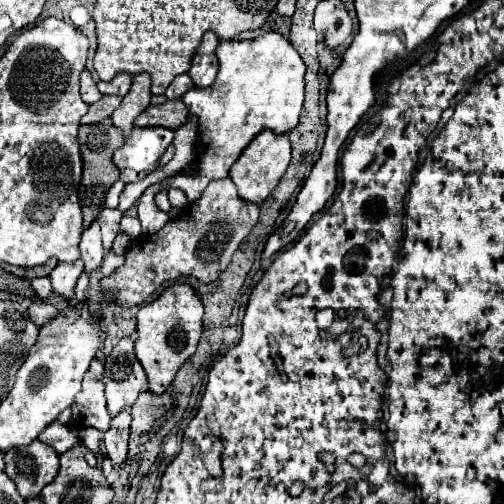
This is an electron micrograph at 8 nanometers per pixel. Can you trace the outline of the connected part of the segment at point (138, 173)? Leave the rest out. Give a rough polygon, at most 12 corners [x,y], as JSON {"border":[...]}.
{"border":[[134,128],[114,152],[122,182],[158,168],[170,128]]}

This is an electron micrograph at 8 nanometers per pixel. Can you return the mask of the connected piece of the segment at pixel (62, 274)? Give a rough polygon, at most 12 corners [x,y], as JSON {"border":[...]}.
{"border":[[60,262],[50,272],[52,290],[74,296],[84,264]]}

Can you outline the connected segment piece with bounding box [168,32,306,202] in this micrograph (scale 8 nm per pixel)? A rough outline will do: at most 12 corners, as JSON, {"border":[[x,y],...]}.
{"border":[[278,32],[220,40],[198,116],[198,176],[168,186],[198,200],[262,130],[296,128],[304,74]]}

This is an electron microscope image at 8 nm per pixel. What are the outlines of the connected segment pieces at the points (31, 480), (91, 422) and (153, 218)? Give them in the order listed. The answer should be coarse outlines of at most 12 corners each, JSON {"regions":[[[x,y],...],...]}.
{"regions":[[[40,440],[4,452],[4,472],[24,498],[58,474],[58,454]],[[88,370],[72,404],[74,422],[106,430],[102,376]],[[154,184],[138,200],[142,234],[156,234],[170,216],[154,204],[166,184]]]}

